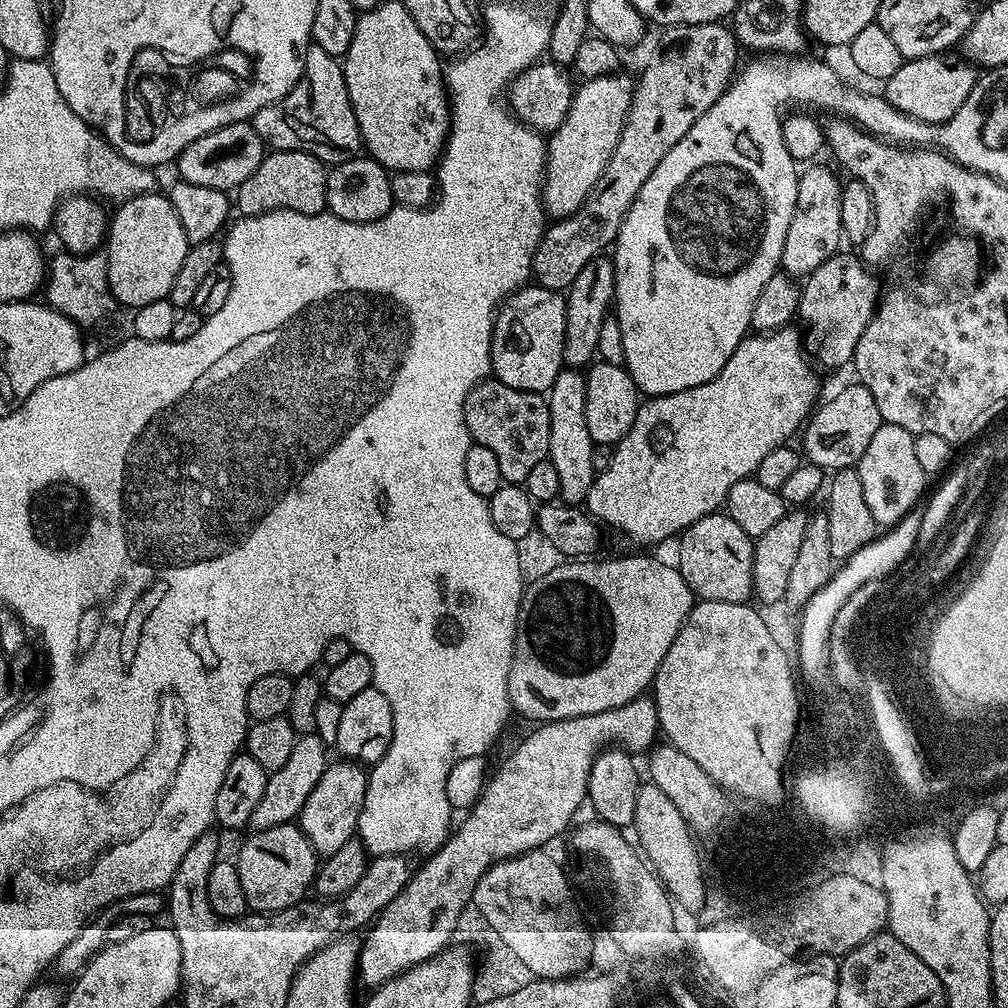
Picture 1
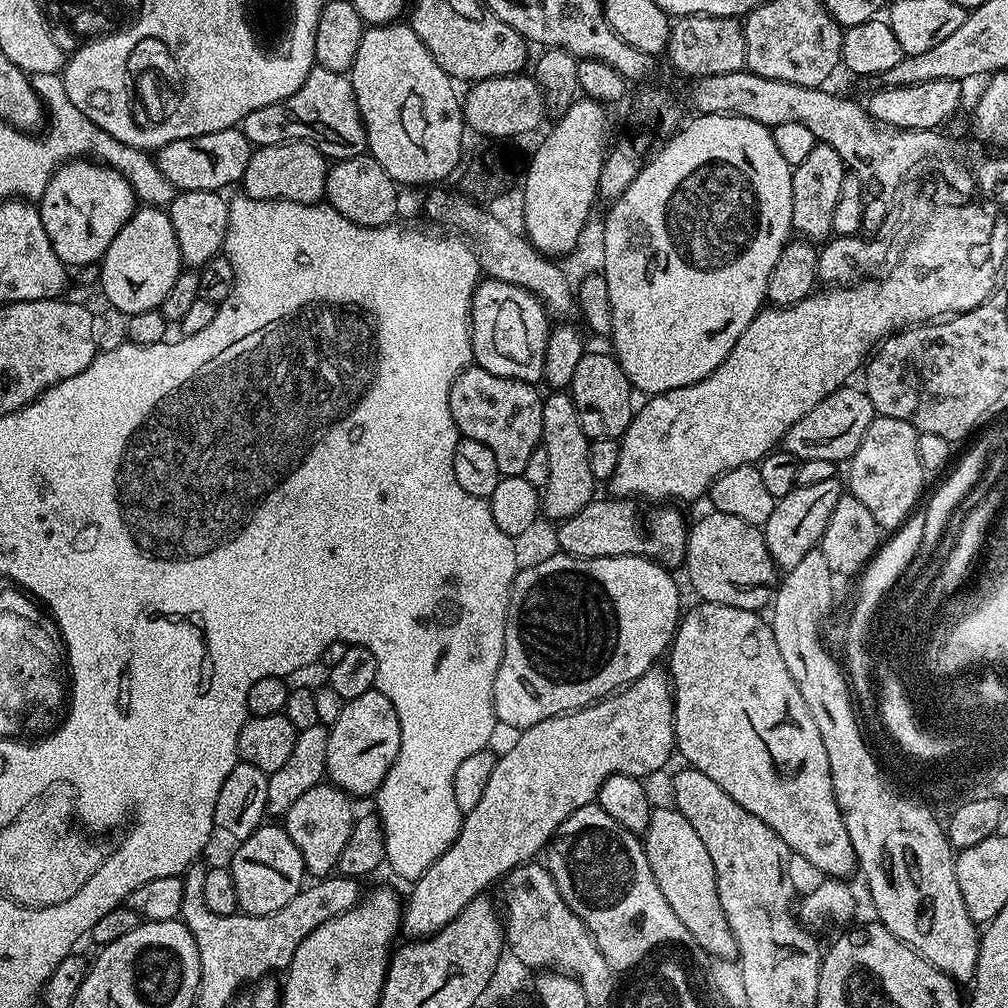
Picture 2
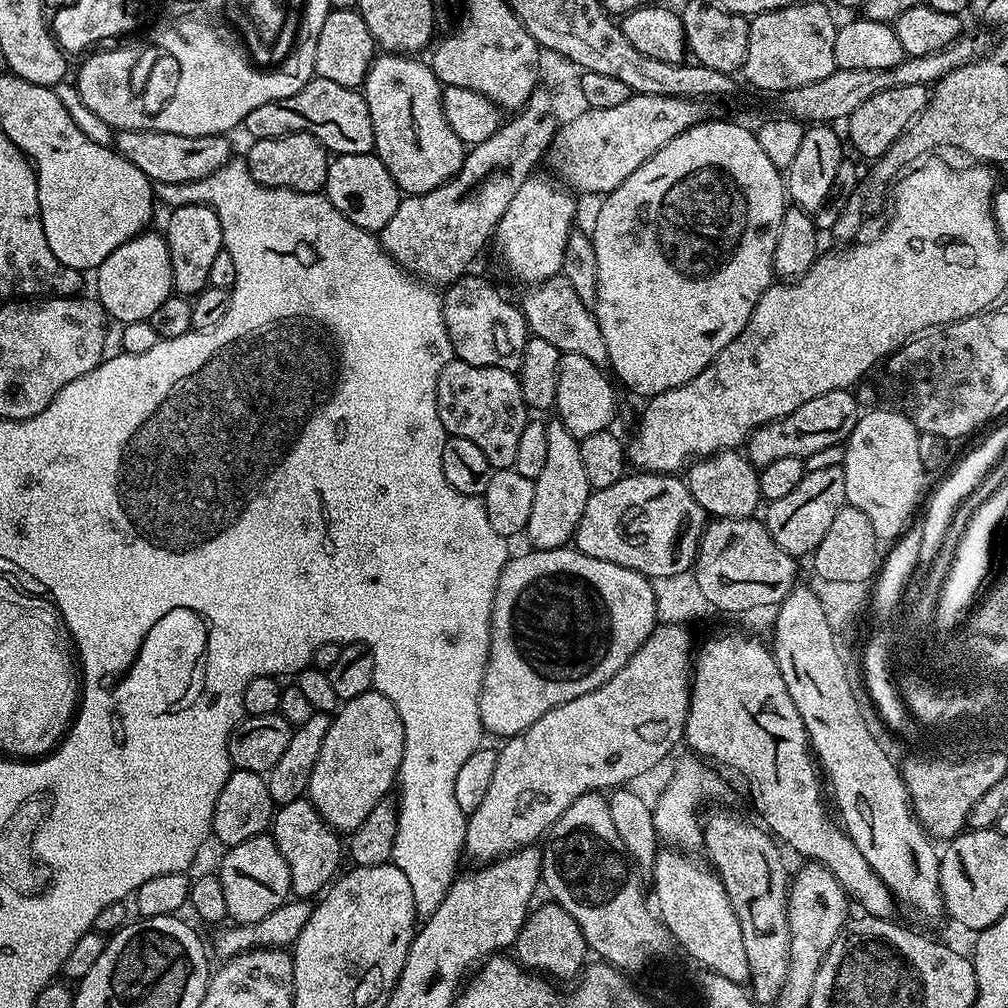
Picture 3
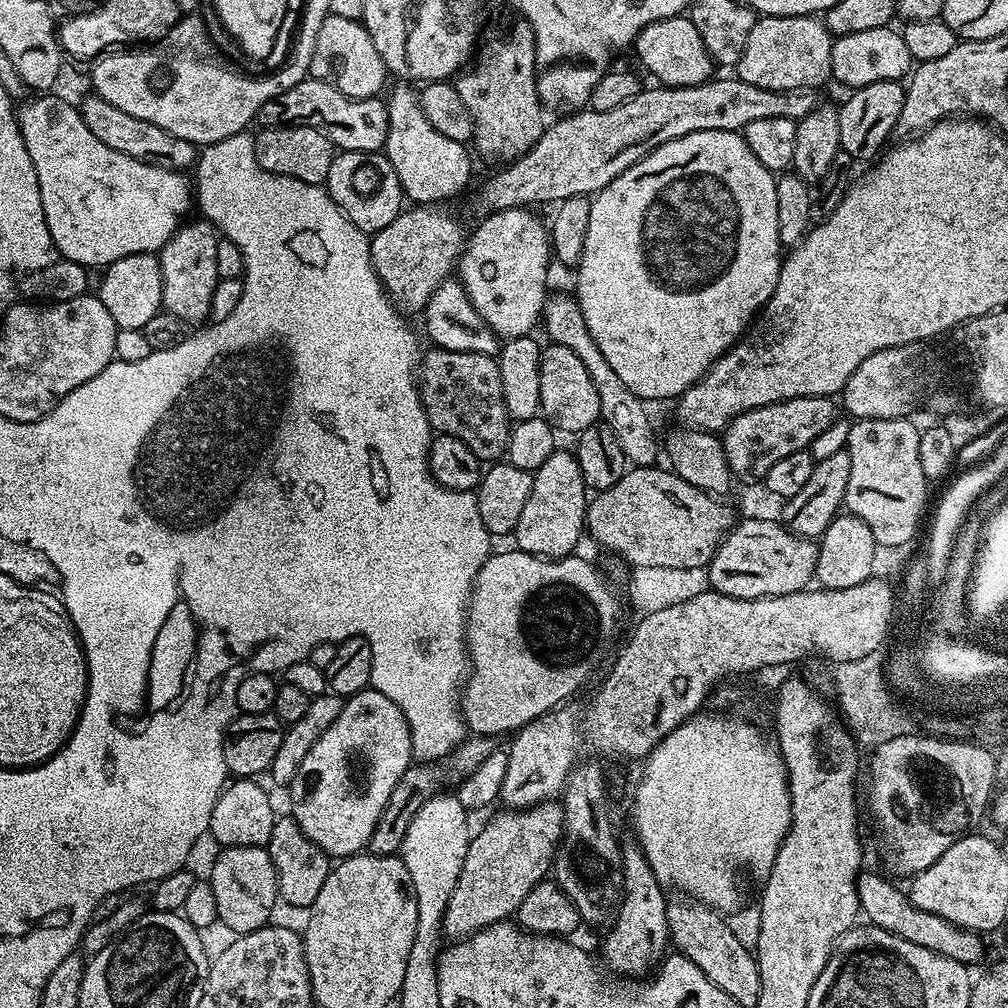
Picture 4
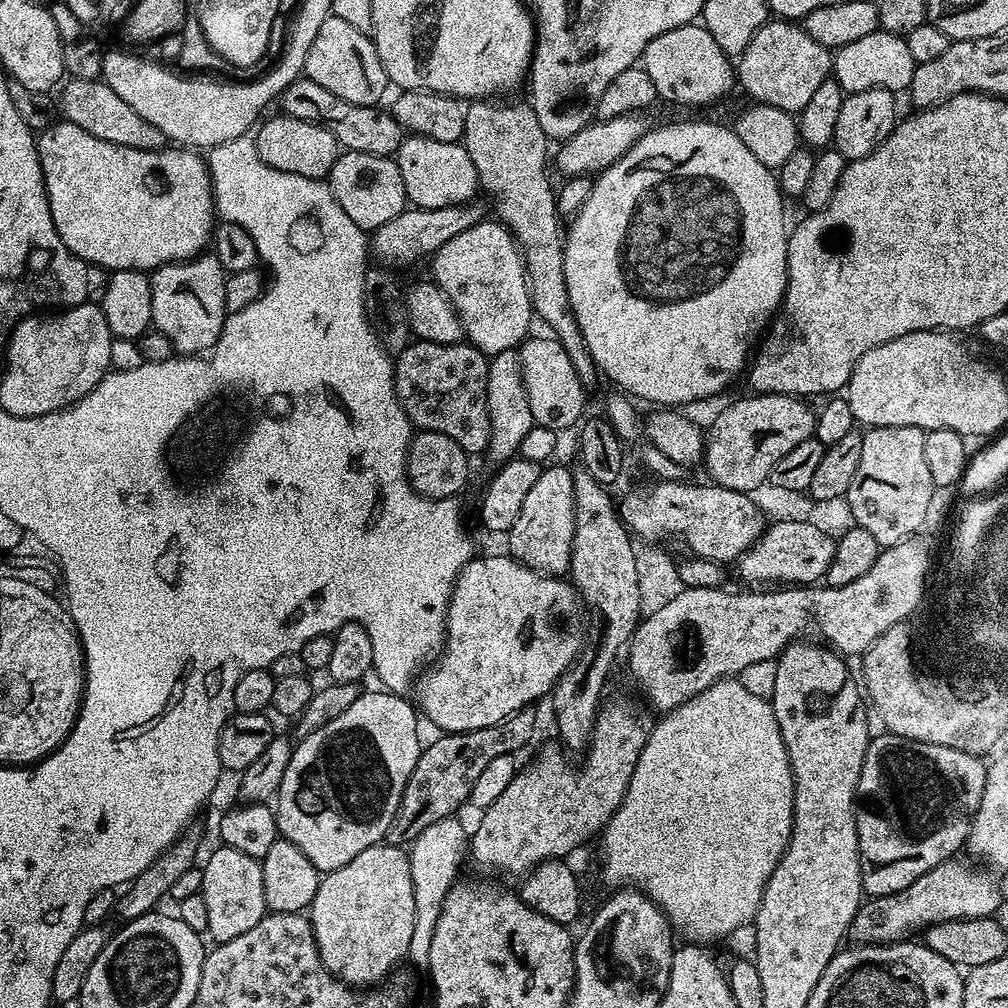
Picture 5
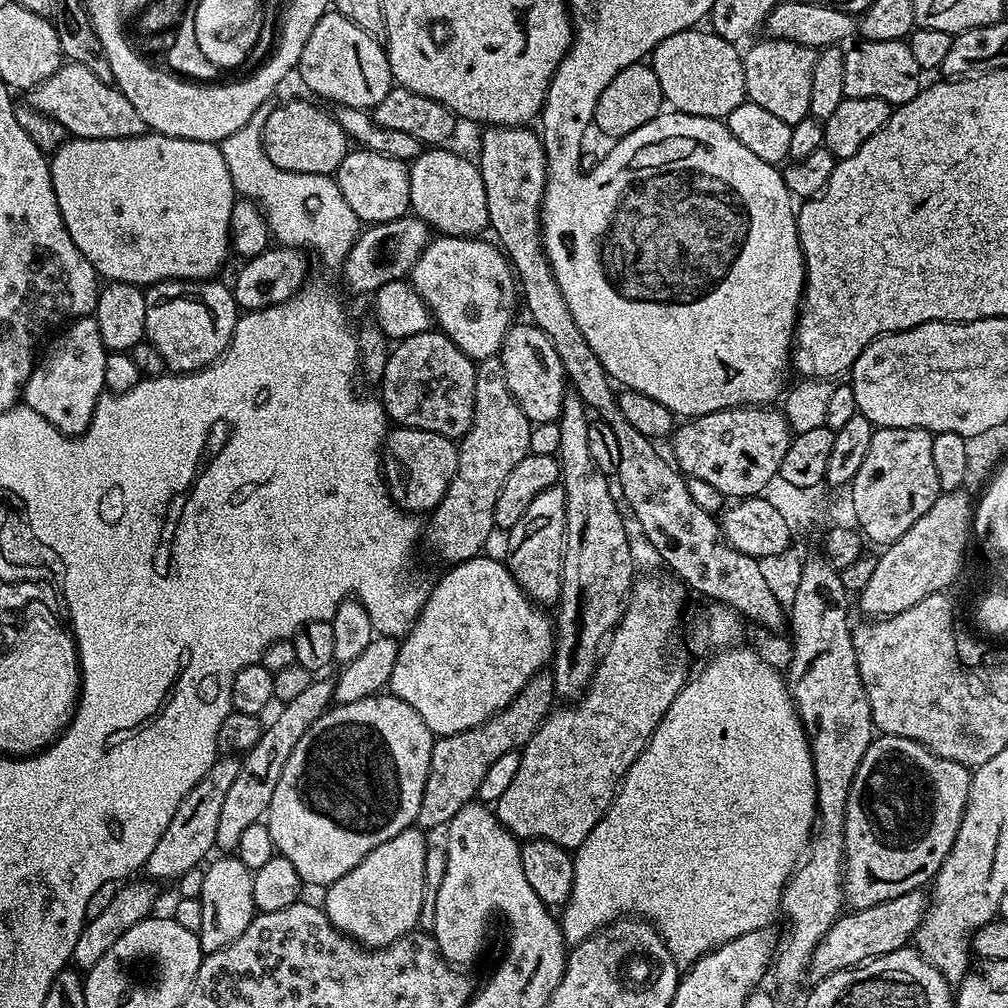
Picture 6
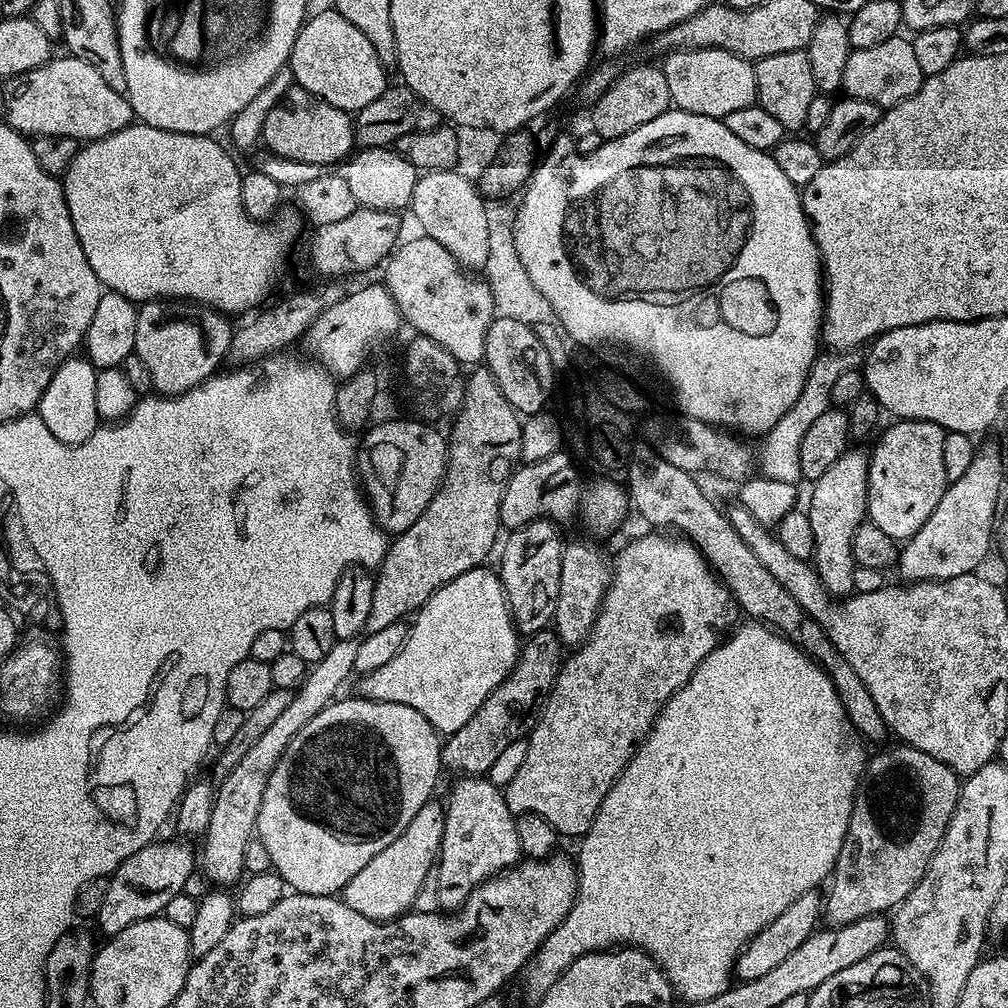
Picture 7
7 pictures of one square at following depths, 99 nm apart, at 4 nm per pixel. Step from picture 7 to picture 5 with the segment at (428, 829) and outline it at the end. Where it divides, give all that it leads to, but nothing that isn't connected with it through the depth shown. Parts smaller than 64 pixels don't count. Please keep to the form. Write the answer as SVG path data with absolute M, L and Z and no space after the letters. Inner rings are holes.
M381 842L370 846L366 850L362 850L362 854L358 854L358 858L350 858L350 862L346 862L346 866L327 873L320 881L318 894L314 894L314 902L310 909L310 919L322 962L337 980L342 980L349 986L361 986L360 984L364 984L363 986L375 986L387 980L393 969L397 967L395 964L400 959L403 961L407 957L408 947L410 946L410 934L414 934L414 882L410 878L408 852L403 847Z

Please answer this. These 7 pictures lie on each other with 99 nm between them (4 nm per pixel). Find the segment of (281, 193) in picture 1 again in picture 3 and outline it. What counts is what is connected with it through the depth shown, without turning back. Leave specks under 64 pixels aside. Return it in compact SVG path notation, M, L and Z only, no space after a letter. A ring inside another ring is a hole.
M291 132L285 136L267 136L261 140L252 140L249 145L246 159L254 182L271 188L289 188L295 192L320 192L323 189L330 153L322 146L322 142L318 142L318 138L305 132Z

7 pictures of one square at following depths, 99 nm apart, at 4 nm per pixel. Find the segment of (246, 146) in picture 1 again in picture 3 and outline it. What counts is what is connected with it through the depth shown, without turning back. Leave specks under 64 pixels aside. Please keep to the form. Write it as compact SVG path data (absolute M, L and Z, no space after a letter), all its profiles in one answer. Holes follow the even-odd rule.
M120 130L115 133L114 147L142 174L146 174L153 185L189 184L198 178L214 174L228 160L233 159L232 144L227 135L187 136L186 134L166 134L154 130Z

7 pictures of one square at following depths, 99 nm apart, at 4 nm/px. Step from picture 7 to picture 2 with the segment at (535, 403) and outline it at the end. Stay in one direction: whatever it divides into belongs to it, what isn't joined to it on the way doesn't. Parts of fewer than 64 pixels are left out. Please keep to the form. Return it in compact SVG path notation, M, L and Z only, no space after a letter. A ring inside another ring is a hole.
M585 351L582 362L574 369L574 378L570 385L570 395L580 415L582 430L589 441L615 440L623 436L630 426L634 415L632 383L626 378L622 366L615 355L604 352Z

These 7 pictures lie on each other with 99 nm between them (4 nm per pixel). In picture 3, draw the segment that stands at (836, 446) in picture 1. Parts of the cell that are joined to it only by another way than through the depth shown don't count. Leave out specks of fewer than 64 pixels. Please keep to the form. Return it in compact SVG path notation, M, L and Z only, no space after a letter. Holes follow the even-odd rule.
M830 390L830 394L822 394L822 398L810 398L810 402L802 402L794 414L786 414L753 430L746 441L747 458L761 469L770 466L770 462L777 458L803 458L818 454L818 450L826 450L826 446L843 444L850 430L854 430L861 411L857 397L848 390Z

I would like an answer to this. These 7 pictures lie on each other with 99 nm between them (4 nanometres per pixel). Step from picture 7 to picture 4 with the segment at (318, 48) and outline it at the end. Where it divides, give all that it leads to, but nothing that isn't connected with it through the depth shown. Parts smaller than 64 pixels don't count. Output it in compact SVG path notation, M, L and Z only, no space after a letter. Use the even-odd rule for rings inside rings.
M329 14L322 22L314 42L310 76L342 90L342 94L351 100L371 100L381 95L384 79L389 79L390 73L384 67L382 54L374 50L374 42L361 21Z

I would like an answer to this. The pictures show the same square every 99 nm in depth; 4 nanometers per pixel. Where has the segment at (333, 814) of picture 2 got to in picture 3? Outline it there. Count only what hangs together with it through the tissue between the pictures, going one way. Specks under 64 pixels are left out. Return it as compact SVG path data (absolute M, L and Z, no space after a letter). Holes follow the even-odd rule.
M301 798L279 805L272 818L270 835L272 841L278 846L282 858L286 858L286 866L290 870L293 897L319 897L337 879L341 871L342 840L336 829L331 828L320 817L311 800Z

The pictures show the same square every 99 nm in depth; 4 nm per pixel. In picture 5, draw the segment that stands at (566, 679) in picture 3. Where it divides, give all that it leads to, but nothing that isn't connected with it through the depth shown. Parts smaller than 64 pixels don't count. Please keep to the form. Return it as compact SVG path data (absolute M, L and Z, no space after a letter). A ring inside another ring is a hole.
M477 555L469 564L460 571L456 579L456 585L452 591L452 597L448 603L448 622L446 625L446 639L444 647L434 663L420 673L415 685L414 696L418 701L421 713L428 715L428 720L434 727L440 728L441 733L469 732L470 730L482 730L486 726L494 726L506 718L510 718L520 709L535 705L535 700L540 700L551 693L561 674L568 671L577 663L576 655L584 644L584 612L585 605L580 599L580 593L576 591L575 584L564 578L546 576L543 572L535 572L533 568L527 568L511 555L504 556L480 556Z

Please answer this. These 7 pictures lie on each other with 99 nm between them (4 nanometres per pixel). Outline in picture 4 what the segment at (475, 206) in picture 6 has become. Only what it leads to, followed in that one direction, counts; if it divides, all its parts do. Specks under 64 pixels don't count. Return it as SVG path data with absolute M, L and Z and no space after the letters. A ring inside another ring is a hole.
M400 82L392 92L392 97L387 97L388 105L388 133L382 152L388 157L390 166L394 166L394 174L398 174L398 182L402 186L405 197L416 206L436 206L441 202L448 202L451 196L456 196L468 184L472 176L472 160L468 157L468 148L454 142L454 138L446 138L446 134L438 134L434 126L430 126L429 119L422 112L420 97L415 87Z

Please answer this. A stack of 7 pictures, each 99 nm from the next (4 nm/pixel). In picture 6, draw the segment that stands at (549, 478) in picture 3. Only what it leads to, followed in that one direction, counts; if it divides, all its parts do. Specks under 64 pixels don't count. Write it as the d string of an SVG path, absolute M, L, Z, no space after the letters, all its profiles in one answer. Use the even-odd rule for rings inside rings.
M553 486L542 490L526 506L518 522L507 533L508 557L506 563L510 574L520 589L537 606L555 605L560 598L562 566L564 565L564 527L566 526L566 502L564 489Z

